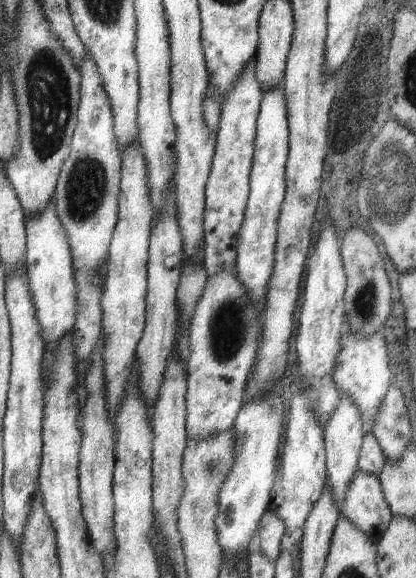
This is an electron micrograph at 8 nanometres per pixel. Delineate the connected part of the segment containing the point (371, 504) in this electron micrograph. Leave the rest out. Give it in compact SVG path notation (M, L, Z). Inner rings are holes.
M359 468L350 486L343 508L344 516L360 530L376 538L376 541L380 540L395 515L384 494L379 476L365 473Z

